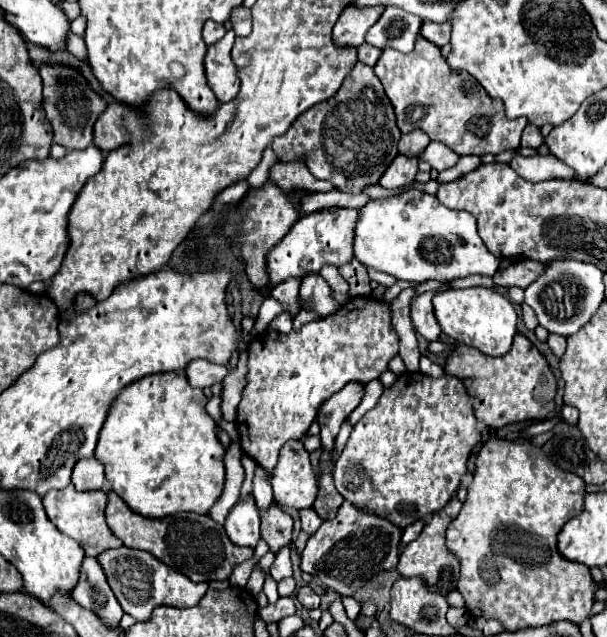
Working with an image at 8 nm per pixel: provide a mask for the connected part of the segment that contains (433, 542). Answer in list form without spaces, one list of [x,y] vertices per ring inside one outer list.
[[[451,499],[447,503],[447,507],[439,509],[437,513],[433,513],[433,517],[425,523],[423,531],[419,533],[419,537],[415,541],[407,543],[401,549],[399,565],[397,565],[397,571],[399,571],[401,577],[419,577],[419,579],[425,581],[429,591],[435,591],[435,593],[447,593],[447,591],[457,587],[459,563],[457,563],[457,559],[453,559],[453,555],[445,547],[445,529],[459,515],[459,511],[461,511],[461,501],[459,499]]]

